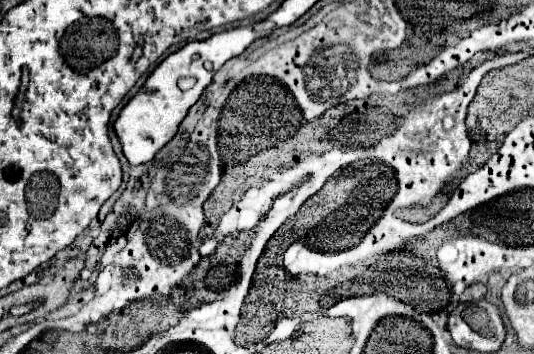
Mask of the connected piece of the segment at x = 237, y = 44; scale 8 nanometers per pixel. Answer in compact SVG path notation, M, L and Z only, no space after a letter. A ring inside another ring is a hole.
M239 26L239 28L217 32L217 34L209 36L207 40L187 42L177 52L169 54L153 70L153 74L147 78L143 88L129 100L129 104L121 110L119 118L113 124L115 134L121 142L123 154L131 166L139 166L139 164L153 160L153 156L177 134L181 120L187 116L189 108L199 100L199 96L203 94L207 84L211 82L213 72L219 70L227 60L239 56L253 40L257 40L257 34L259 32L253 32L253 26ZM205 62L213 64L211 72L205 70L205 66L203 66ZM183 76L195 76L197 78L197 84L187 92L177 88L177 80Z

